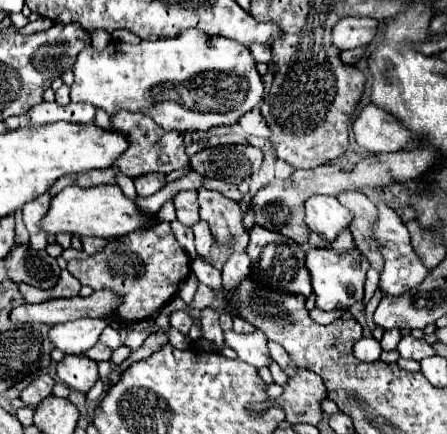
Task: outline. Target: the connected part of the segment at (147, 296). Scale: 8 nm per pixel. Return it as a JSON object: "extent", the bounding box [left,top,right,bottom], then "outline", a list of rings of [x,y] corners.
{"extent":[68,221,190,323],"outline":[[[162,221],[150,229],[112,239],[100,253],[94,253],[84,261],[68,261],[68,271],[82,285],[120,293],[124,301],[120,303],[116,317],[124,323],[134,323],[152,317],[176,295],[178,283],[190,273],[190,257],[170,231],[170,223]]]}

